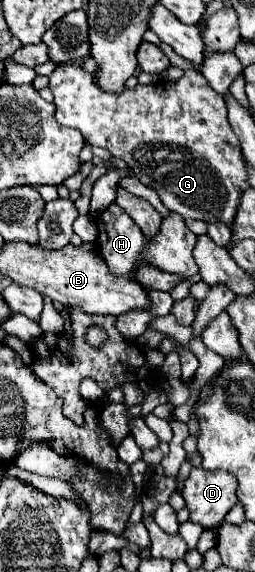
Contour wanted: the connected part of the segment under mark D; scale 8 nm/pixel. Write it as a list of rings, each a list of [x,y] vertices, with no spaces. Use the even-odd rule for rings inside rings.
[[[193,468],[183,486],[183,498],[191,512],[191,520],[203,528],[215,530],[237,504],[237,480],[229,472],[205,472]]]

